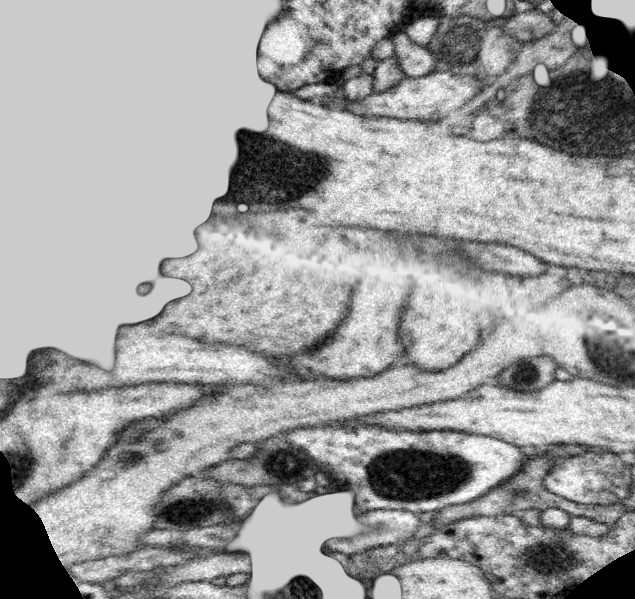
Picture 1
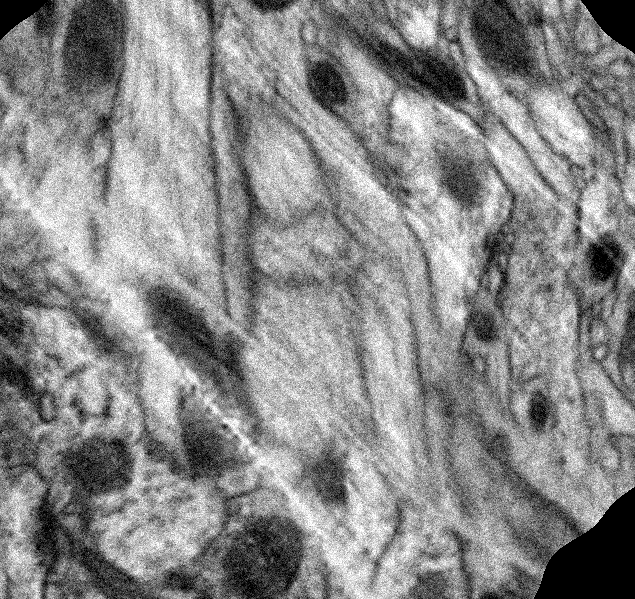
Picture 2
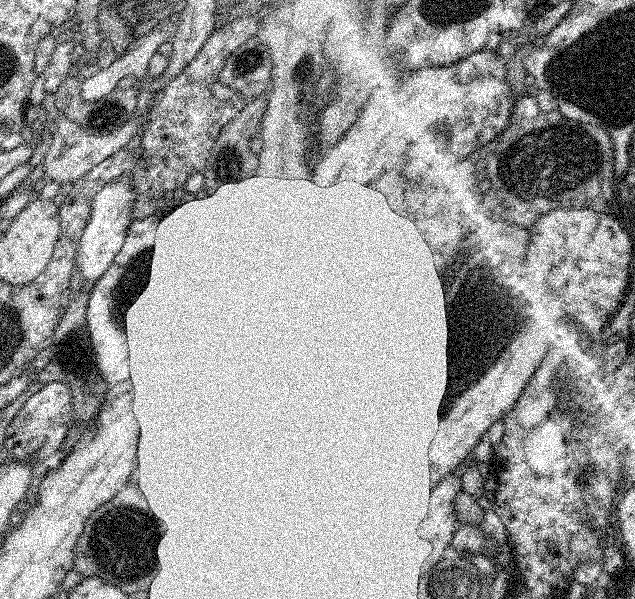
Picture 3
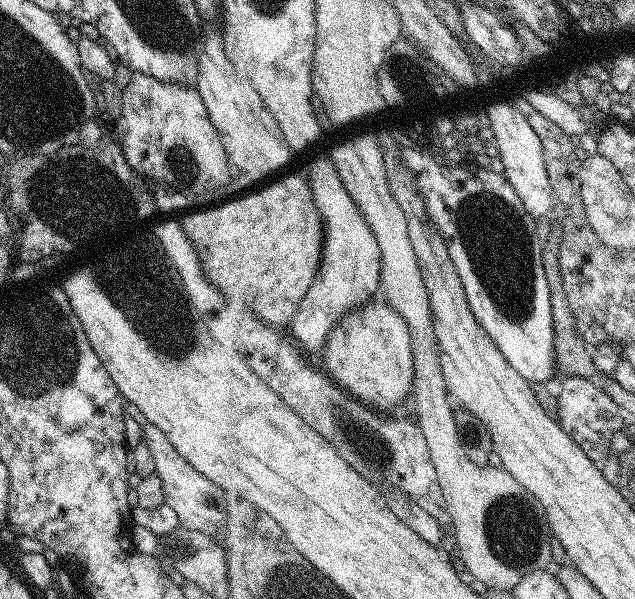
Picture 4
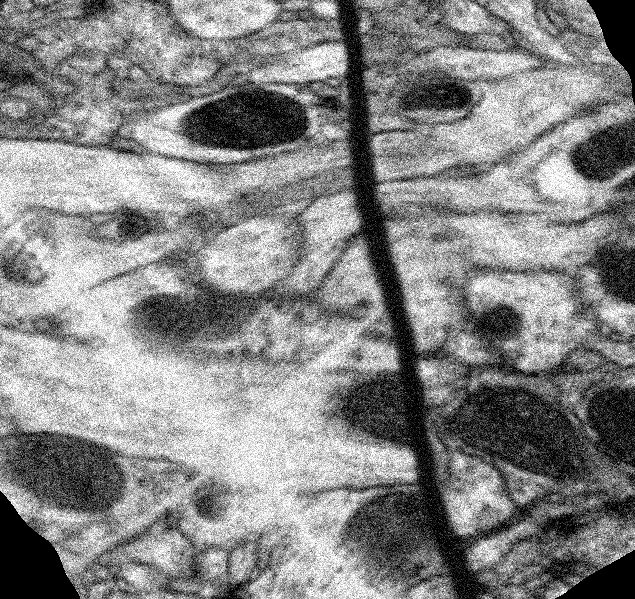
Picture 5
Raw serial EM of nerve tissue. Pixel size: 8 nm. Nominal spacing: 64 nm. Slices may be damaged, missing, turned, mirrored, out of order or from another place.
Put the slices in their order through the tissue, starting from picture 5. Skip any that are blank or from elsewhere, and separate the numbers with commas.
5, 4, 1, 3, 2

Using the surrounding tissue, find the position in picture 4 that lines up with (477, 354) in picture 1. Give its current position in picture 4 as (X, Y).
(421, 393)

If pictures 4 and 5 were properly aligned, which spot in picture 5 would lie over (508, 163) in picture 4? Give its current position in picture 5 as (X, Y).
(316, 77)

